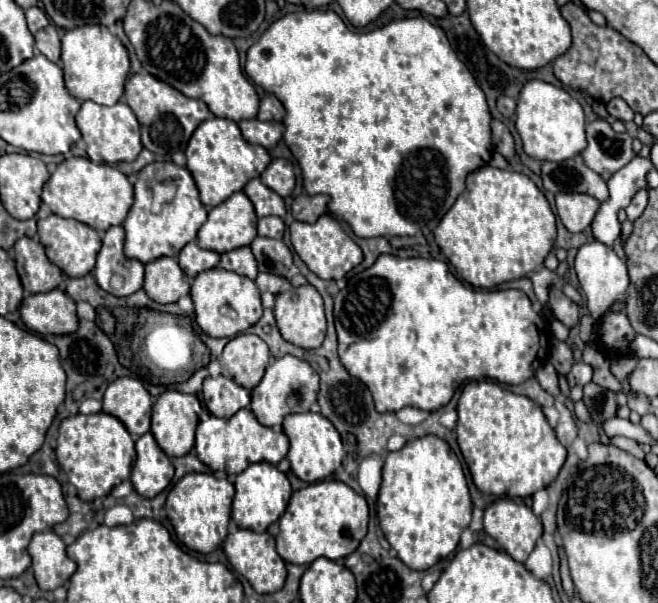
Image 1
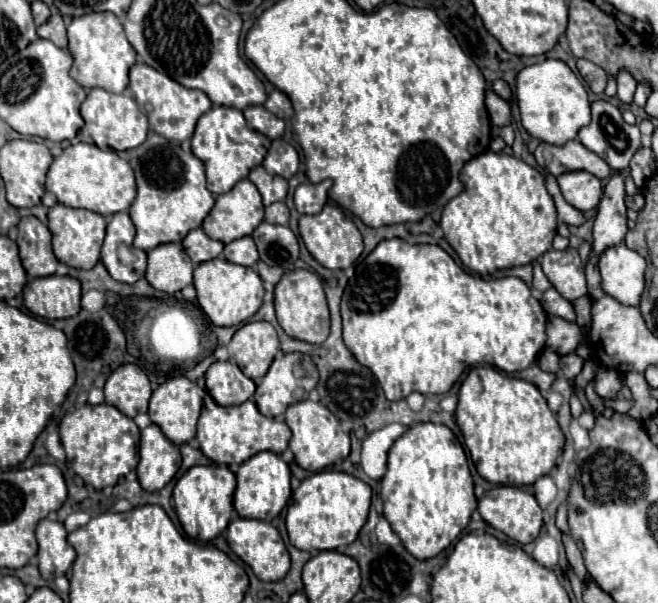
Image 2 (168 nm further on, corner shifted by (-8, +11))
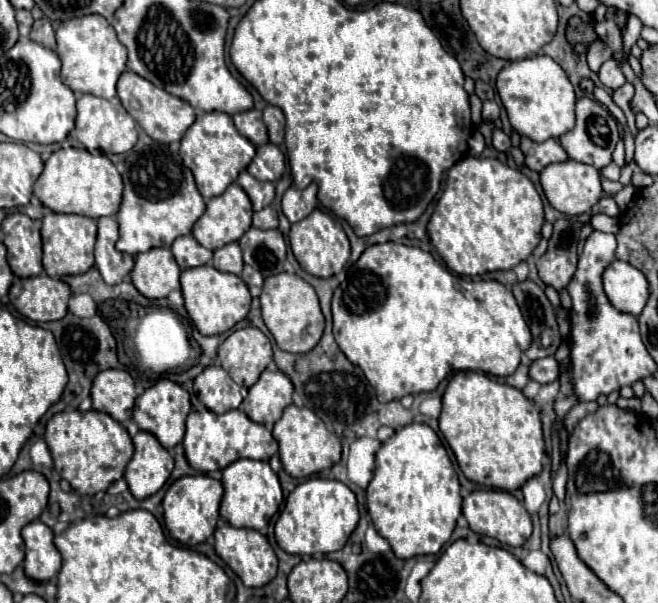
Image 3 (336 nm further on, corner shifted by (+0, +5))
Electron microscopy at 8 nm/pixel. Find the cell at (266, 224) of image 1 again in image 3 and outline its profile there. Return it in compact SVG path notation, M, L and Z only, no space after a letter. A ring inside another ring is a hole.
M266 206L262 208L260 212L254 212L254 222L252 222L254 228L262 228L262 230L268 230L268 228L278 228L278 214L274 208Z

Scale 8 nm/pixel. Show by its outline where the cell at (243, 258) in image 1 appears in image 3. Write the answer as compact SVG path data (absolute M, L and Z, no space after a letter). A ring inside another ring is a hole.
M236 242L232 244L226 244L218 250L214 250L214 260L212 260L212 266L220 272L232 272L232 274L242 274L242 252L240 252L240 246Z

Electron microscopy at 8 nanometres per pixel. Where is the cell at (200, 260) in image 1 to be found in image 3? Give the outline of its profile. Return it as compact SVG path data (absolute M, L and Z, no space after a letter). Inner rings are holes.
M192 234L176 238L172 244L172 254L182 270L194 268L194 266L204 266L212 258L212 252L206 250L204 246L200 246Z

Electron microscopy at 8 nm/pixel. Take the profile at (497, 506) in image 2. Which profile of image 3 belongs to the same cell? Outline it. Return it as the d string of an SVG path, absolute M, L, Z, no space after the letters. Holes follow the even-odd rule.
M474 490L464 498L462 514L466 516L470 528L478 534L492 536L508 546L522 546L532 534L532 520L522 506L510 492L504 490Z

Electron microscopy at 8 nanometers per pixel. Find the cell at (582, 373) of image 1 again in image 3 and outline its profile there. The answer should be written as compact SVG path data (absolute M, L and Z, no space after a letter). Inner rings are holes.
M542 358L542 360L536 360L532 366L530 366L530 378L540 382L540 384L548 384L548 382L554 382L558 380L560 376L560 364L556 362L556 358Z

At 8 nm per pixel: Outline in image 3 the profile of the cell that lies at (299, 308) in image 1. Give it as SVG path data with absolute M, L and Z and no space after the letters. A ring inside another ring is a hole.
M282 272L276 276L268 276L262 286L260 304L262 304L264 324L272 332L280 350L298 354L298 352L310 352L318 344L324 332L324 316L314 288L298 274Z

